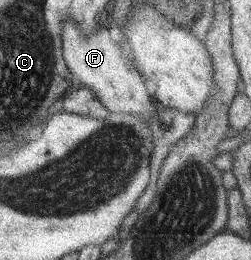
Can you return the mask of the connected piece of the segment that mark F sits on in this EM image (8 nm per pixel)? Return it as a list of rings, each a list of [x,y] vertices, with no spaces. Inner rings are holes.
[[[65,18],[61,26],[61,45],[66,68],[81,82],[81,87],[87,88],[104,105],[109,114],[138,115],[146,123],[158,118],[139,72],[121,55],[121,47],[109,39],[109,29],[97,27],[93,33],[83,35],[71,18]]]

